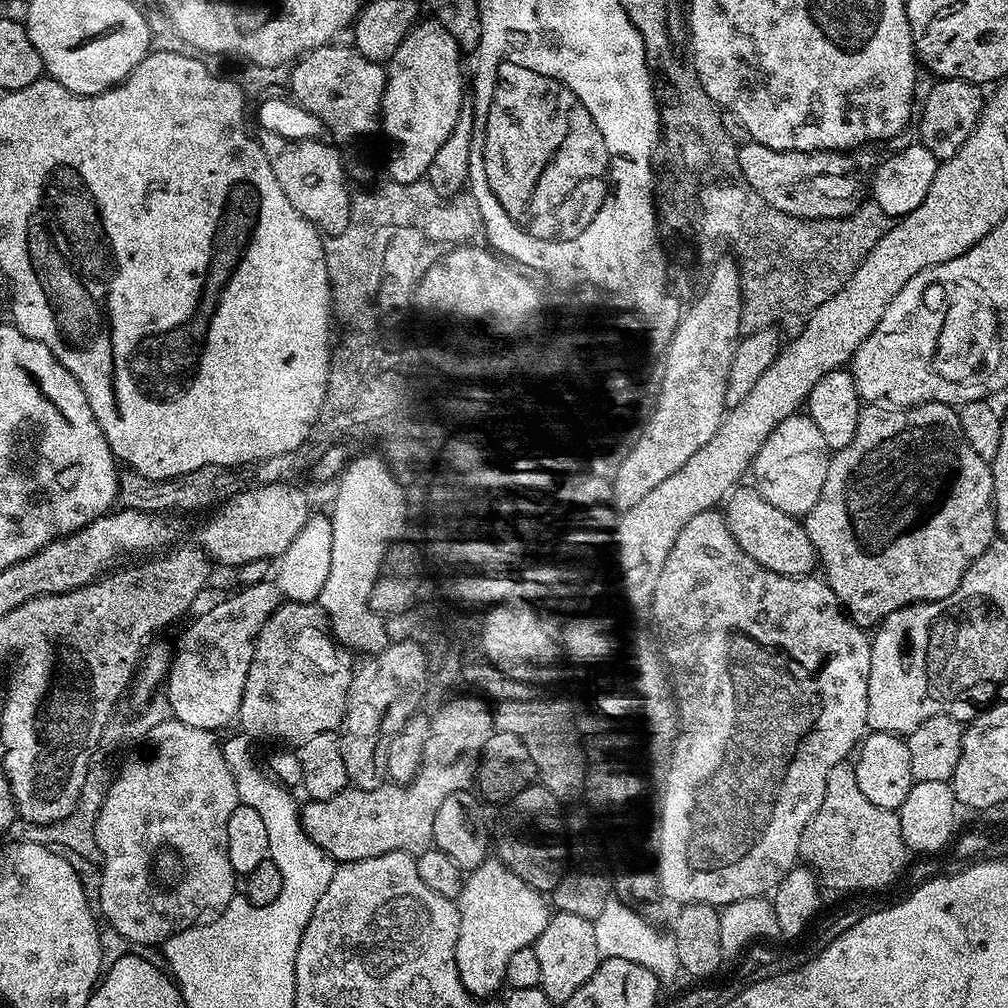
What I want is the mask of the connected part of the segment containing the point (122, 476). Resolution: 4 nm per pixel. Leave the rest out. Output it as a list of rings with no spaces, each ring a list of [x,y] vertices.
[[[236,465],[232,468],[200,467],[189,474],[156,480],[126,468],[119,473],[117,499],[123,507],[153,514],[166,514],[168,510],[196,510],[210,505],[213,507],[248,491],[252,486],[250,472],[251,469],[247,465]]]

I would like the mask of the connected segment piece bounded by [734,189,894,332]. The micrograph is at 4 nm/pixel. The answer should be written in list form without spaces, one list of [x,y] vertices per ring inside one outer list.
[[[752,189],[752,200],[748,204],[740,204],[744,212],[740,212],[740,221],[744,220],[744,228],[752,232],[752,240],[748,240],[748,248],[740,252],[735,259],[740,267],[740,293],[742,294],[742,310],[740,311],[741,329],[757,332],[762,326],[771,325],[772,320],[779,318],[783,312],[812,313],[815,308],[822,306],[846,282],[851,279],[858,266],[870,254],[870,250],[892,228],[893,217],[890,217],[877,206],[875,202],[861,203],[851,216],[839,220],[800,220],[796,216],[786,214],[782,210],[774,210],[758,190]]]

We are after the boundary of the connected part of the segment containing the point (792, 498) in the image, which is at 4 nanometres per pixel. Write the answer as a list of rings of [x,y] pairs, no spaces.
[[[797,414],[774,426],[753,458],[750,472],[761,480],[758,491],[770,506],[778,506],[778,510],[786,514],[803,518],[822,494],[829,459],[830,449],[826,446],[826,438],[822,438],[822,430],[814,426],[807,414]]]

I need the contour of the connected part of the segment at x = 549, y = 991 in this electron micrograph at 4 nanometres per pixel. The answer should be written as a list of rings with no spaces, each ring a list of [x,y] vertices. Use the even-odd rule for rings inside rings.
[[[556,912],[549,915],[546,930],[537,938],[535,945],[538,954],[540,969],[540,988],[546,994],[546,998],[553,1000],[557,1006],[563,1006],[598,970],[602,959],[598,950],[598,942],[594,938],[594,926],[592,921],[586,918],[578,918],[578,914],[566,914]]]

